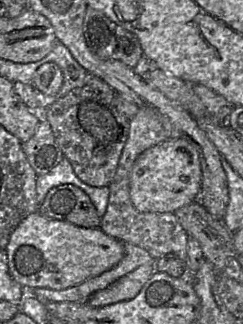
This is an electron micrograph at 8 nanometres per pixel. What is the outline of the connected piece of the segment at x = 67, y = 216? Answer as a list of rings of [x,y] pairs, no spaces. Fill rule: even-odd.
[[[73,184],[51,188],[39,205],[38,212],[44,217],[84,228],[99,228],[101,223],[91,199]]]

